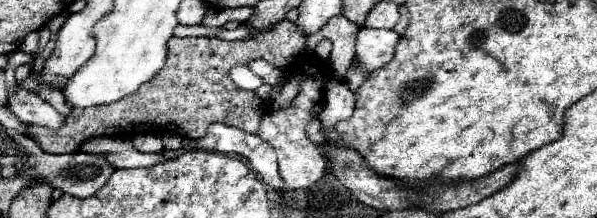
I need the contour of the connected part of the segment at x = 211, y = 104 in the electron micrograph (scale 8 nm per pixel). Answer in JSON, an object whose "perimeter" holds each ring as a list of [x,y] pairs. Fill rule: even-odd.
{"perimeter":[[[282,20],[278,24],[274,24],[274,28],[266,34],[258,32],[256,36],[250,36],[246,40],[220,40],[220,38],[178,38],[172,36],[168,42],[168,58],[166,64],[162,68],[162,72],[158,72],[158,76],[154,76],[154,80],[150,80],[150,84],[142,84],[142,88],[138,88],[138,92],[134,92],[132,96],[124,96],[122,100],[116,100],[114,104],[106,104],[106,106],[98,106],[98,108],[72,108],[70,114],[66,116],[66,124],[58,130],[58,132],[50,132],[50,128],[38,128],[38,124],[28,124],[26,126],[26,134],[38,142],[38,146],[48,152],[48,154],[72,154],[76,152],[86,140],[96,138],[96,136],[116,136],[116,138],[134,138],[138,134],[178,134],[184,138],[200,138],[204,136],[208,124],[212,122],[222,122],[228,126],[236,126],[244,132],[254,134],[258,130],[258,122],[260,116],[264,114],[264,106],[262,102],[254,96],[254,92],[246,92],[240,90],[232,84],[232,80],[228,78],[228,70],[234,64],[248,64],[256,58],[268,60],[274,66],[292,66],[296,62],[296,58],[304,52],[306,46],[306,38],[302,36],[302,32],[298,32],[298,26],[294,22]]]}

